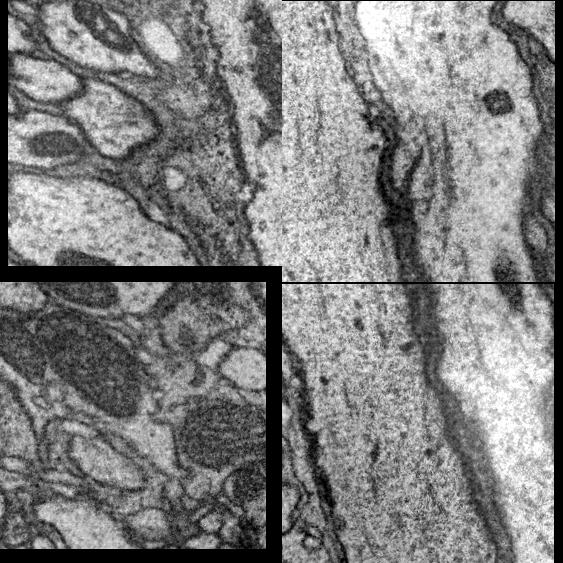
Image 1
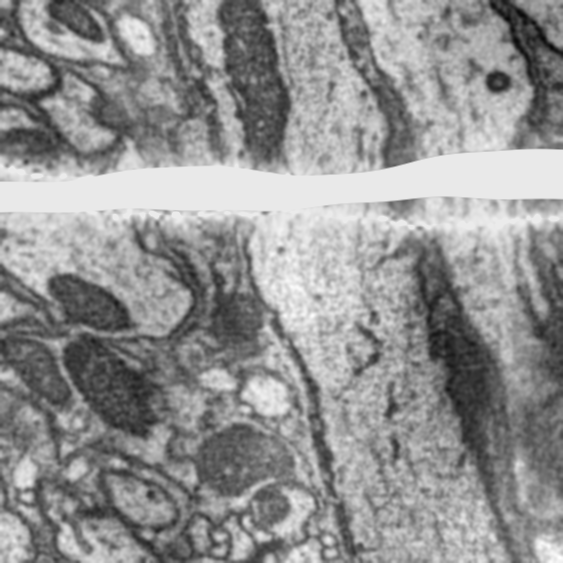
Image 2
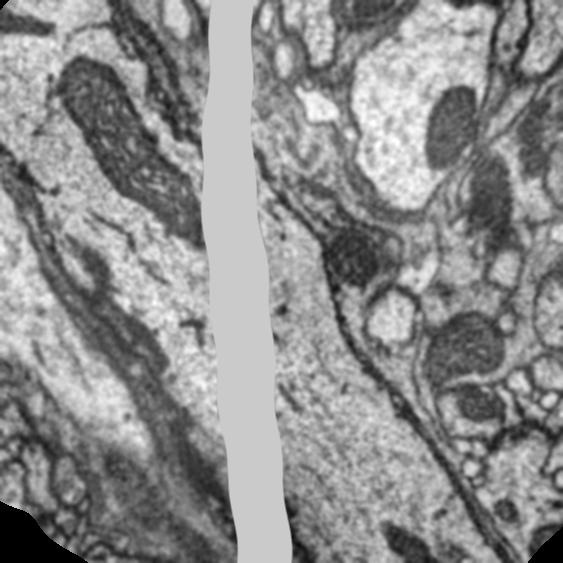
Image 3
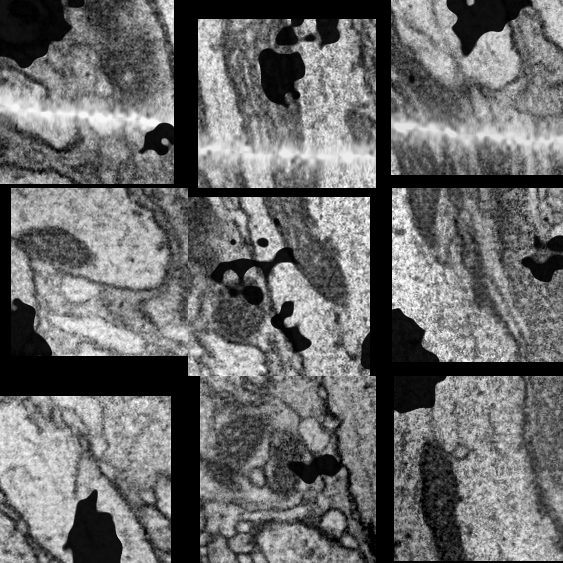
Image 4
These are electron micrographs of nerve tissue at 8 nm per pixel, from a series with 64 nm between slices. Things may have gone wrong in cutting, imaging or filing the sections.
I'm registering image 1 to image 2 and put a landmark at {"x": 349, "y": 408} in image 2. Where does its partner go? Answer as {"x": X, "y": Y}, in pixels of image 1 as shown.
{"x": 332, "y": 389}

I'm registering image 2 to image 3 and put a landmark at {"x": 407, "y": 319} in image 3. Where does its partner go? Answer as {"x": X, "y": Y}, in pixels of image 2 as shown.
{"x": 251, "y": 399}

